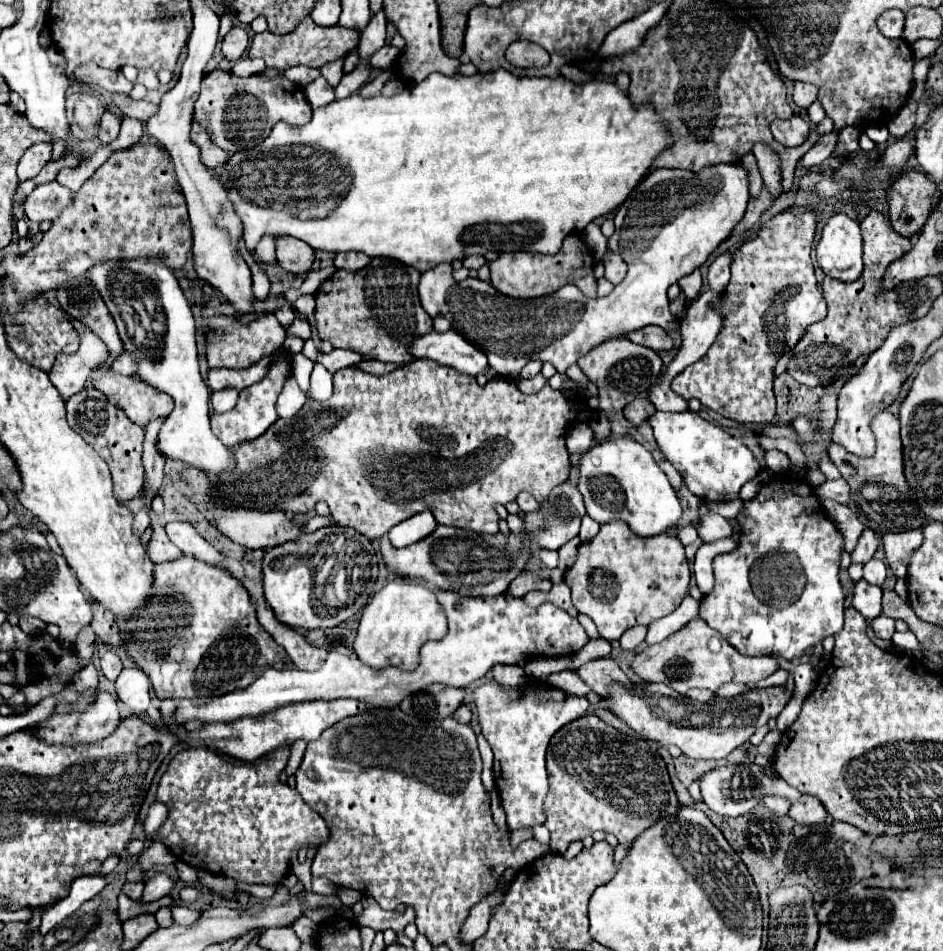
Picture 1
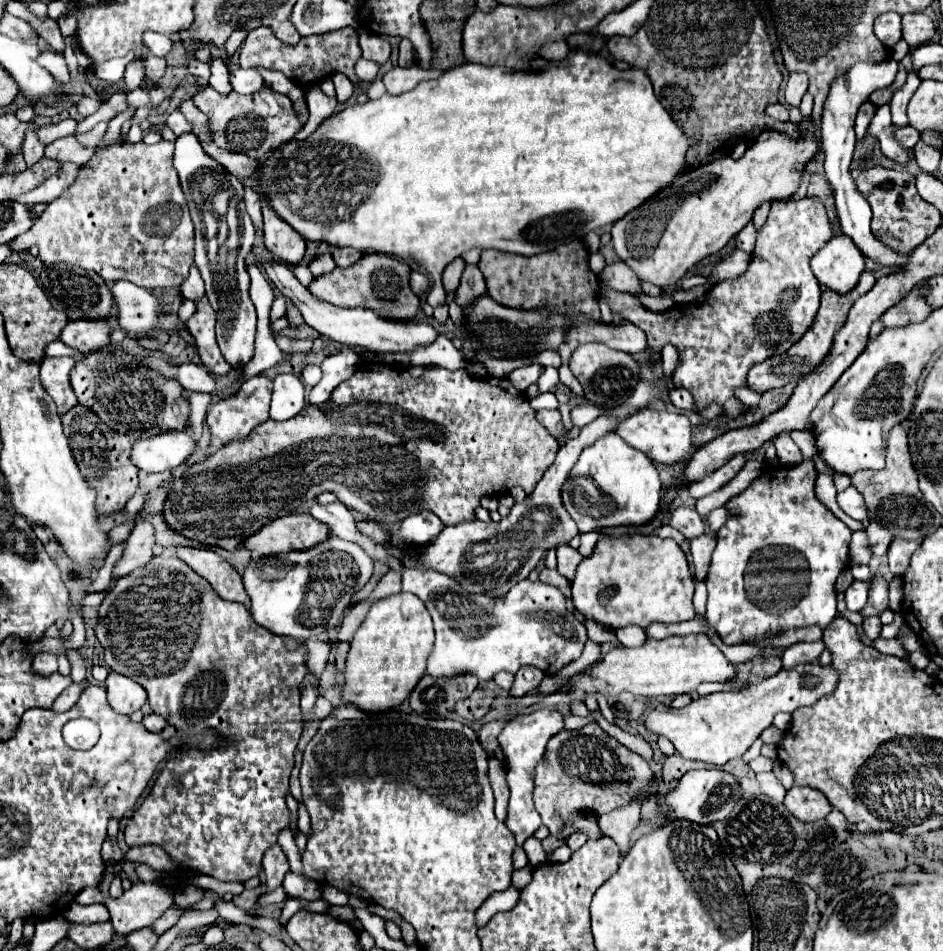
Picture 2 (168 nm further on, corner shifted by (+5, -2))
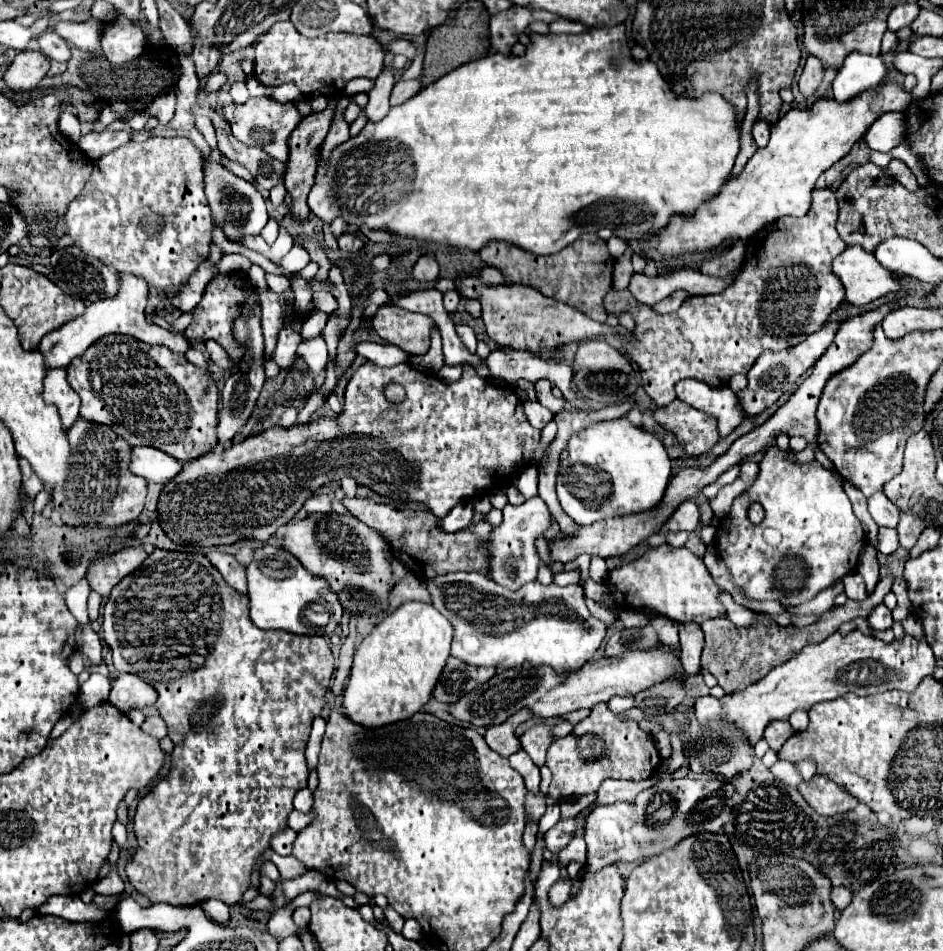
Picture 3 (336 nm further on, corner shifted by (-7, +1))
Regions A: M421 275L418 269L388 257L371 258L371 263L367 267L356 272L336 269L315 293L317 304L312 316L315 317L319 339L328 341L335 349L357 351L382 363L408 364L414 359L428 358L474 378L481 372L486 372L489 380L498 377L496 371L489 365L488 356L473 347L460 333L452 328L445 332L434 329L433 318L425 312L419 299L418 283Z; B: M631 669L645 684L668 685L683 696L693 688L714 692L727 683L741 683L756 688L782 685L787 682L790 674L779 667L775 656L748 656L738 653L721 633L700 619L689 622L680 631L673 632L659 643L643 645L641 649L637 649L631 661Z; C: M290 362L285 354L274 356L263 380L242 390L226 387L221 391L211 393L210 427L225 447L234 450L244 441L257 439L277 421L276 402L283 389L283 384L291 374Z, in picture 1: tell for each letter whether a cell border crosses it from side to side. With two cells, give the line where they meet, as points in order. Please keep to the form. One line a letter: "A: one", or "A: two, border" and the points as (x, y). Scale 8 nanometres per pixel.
A: two, border (433, 328), (421, 336), (417, 336), (408, 345), (408, 352), (414, 358)
B: two, border (780, 668), (777, 668), (753, 685)
C: two, border (240, 390), (237, 402), (228, 410), (211, 412)

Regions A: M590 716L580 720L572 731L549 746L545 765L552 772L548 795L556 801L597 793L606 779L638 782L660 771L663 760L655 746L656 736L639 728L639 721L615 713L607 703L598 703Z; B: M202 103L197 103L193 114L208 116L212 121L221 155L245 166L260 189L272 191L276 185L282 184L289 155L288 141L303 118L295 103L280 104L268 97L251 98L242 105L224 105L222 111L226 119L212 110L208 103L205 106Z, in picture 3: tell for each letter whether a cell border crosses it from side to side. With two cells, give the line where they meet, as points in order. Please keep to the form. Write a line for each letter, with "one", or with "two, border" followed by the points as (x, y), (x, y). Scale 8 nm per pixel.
A: one
B: two, border (225, 119), (230, 126), (231, 133), (241, 142), (260, 147), (284, 163)

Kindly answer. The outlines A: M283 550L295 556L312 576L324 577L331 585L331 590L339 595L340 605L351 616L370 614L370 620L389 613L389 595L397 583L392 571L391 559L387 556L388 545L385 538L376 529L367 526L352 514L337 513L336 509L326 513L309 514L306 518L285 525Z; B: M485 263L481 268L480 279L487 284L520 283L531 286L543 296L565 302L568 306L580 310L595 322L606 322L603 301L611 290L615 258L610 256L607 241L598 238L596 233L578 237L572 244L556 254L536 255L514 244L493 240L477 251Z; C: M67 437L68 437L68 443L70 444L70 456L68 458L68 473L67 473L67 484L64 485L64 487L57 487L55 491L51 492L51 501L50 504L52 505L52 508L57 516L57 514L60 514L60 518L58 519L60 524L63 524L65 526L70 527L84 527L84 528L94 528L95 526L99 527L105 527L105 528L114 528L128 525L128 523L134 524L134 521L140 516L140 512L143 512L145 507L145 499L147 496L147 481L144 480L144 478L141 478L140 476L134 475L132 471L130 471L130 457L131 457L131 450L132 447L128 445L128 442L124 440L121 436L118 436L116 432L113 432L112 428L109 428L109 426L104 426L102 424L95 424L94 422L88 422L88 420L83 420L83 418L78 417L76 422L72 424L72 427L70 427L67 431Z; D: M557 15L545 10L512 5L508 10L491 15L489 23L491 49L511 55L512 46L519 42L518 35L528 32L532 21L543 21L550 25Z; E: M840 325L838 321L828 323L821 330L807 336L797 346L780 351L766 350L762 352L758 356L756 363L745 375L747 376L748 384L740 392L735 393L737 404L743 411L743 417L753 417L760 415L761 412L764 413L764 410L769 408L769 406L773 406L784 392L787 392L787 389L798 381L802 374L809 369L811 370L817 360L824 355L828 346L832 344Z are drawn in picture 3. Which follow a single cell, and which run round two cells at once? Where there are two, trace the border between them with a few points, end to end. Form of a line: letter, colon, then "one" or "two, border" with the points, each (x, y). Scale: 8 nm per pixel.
A: one
B: two, border (485, 265), (497, 267), (504, 274), (505, 280)
C: one
D: one
E: one

